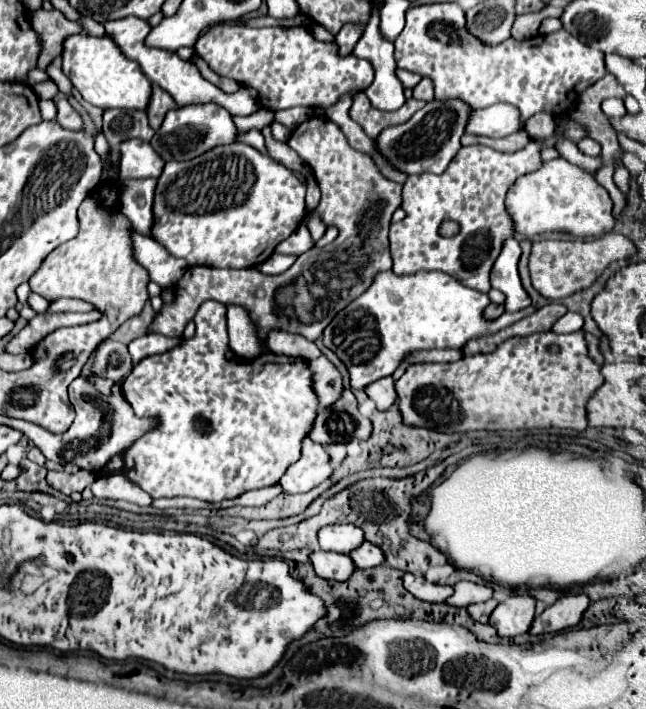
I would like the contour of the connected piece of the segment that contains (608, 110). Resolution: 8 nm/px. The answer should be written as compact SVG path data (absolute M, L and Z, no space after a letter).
M604 99L604 101L602 101L602 111L604 111L608 117L626 115L626 107L624 107L624 101L622 101L622 99Z

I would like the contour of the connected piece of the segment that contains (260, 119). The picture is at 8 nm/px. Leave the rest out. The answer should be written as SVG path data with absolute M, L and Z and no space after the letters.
M262 108L260 111L246 116L246 118L233 116L233 121L239 131L248 131L254 128L262 130L274 121L274 117L274 111Z

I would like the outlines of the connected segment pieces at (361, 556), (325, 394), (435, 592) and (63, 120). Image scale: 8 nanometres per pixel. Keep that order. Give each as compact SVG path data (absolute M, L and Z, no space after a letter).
M364 541L360 547L356 547L352 553L350 553L352 561L356 567L360 569L368 569L368 567L376 567L384 561L384 551L380 551L380 547Z
M324 355L310 361L308 369L312 371L312 389L318 397L318 405L330 407L340 397L340 391L344 389L338 369Z
M404 573L404 589L428 603L442 603L452 595L452 587L430 583L422 575L414 575L414 573Z
M60 99L60 101L56 103L56 107L58 107L58 117L56 117L56 121L58 121L62 127L72 129L72 131L82 129L82 119L80 119L80 115L74 111L74 107L68 103L68 99Z

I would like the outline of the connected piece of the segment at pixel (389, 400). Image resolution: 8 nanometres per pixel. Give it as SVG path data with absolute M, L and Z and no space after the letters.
M382 377L370 385L366 385L366 395L376 403L378 411L388 411L396 403L396 389L392 377Z

